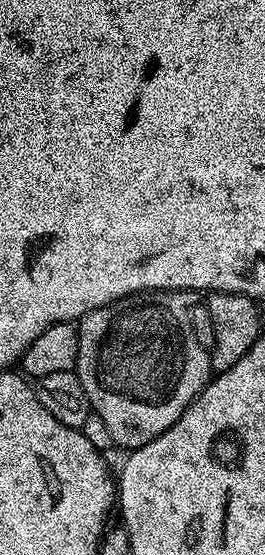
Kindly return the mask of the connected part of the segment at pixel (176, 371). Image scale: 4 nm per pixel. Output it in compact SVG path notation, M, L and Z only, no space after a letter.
M140 291L137 295L126 295L124 299L118 299L107 307L99 307L96 311L90 311L84 315L78 324L79 329L79 356L77 357L77 374L81 385L85 385L85 393L89 393L89 401L94 414L99 415L105 421L109 433L113 433L115 447L127 447L134 449L161 437L165 429L169 429L185 413L185 409L196 399L212 378L211 357L208 348L203 347L199 335L195 332L195 319L191 316L191 306L195 303L196 296L189 291Z

